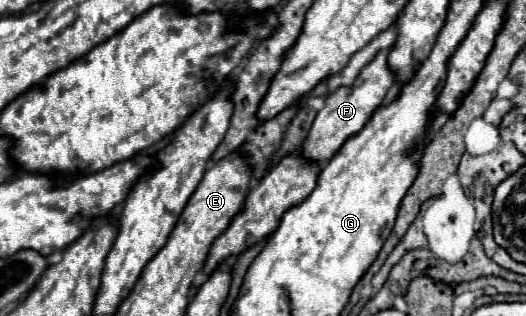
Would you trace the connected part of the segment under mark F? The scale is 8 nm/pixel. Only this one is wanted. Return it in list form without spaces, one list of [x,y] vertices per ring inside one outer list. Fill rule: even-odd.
[[[380,50],[372,62],[368,62],[360,74],[356,76],[354,84],[352,86],[340,86],[336,88],[334,94],[330,94],[326,98],[326,106],[318,112],[310,132],[308,132],[308,138],[304,140],[304,148],[302,148],[302,154],[306,158],[312,158],[312,160],[318,160],[318,162],[326,162],[330,160],[336,150],[344,144],[346,138],[350,138],[352,134],[360,132],[362,126],[368,122],[368,118],[372,116],[372,112],[384,102],[390,86],[396,82],[396,74],[394,70],[388,66],[388,50]]]

